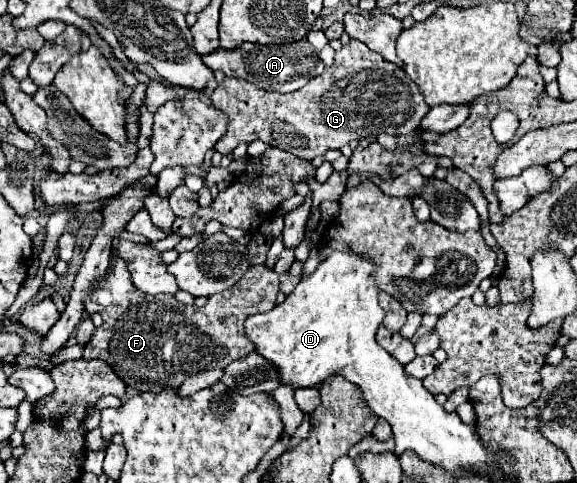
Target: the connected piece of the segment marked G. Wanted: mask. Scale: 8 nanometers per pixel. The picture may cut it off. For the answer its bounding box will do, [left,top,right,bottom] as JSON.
[209,39,429,161]

